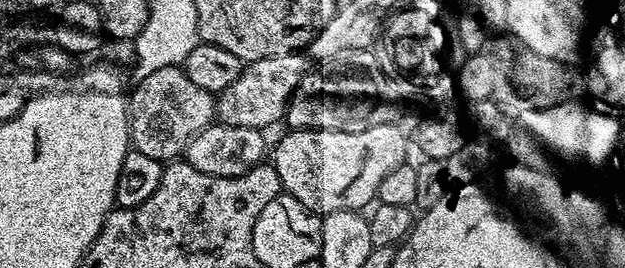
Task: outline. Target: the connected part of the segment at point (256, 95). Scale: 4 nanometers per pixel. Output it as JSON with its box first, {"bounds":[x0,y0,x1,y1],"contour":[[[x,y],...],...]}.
{"bounds":[216,53,312,131],"contour":[[[305,53],[272,56],[268,60],[256,60],[243,65],[240,76],[228,84],[216,98],[217,121],[236,128],[256,128],[265,131],[273,122],[281,123],[286,104],[289,102],[298,82],[311,69],[312,62],[306,59]]]}

